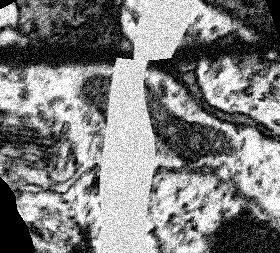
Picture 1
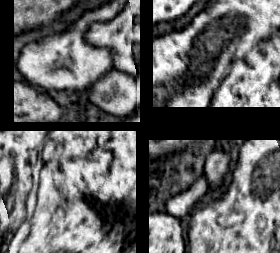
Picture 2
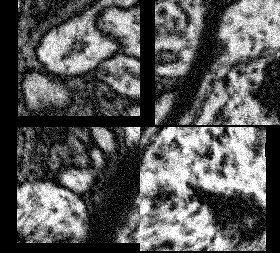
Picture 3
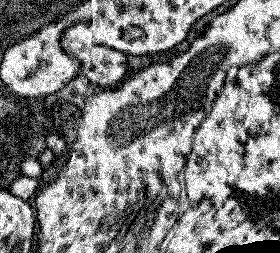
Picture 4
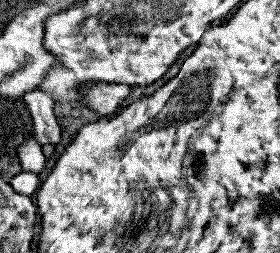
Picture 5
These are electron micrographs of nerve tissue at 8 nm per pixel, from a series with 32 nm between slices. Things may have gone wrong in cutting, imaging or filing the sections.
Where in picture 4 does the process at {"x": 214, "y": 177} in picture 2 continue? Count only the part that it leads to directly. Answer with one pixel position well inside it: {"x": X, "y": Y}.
{"x": 54, "y": 143}

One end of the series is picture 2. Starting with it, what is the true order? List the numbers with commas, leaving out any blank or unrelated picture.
2, 3, 4, 1, 5

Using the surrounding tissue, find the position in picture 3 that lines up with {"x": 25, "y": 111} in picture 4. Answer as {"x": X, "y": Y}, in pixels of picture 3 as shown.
{"x": 59, "y": 92}

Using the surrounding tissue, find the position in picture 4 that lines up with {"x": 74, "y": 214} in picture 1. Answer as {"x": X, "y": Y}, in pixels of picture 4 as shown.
{"x": 214, "y": 197}

